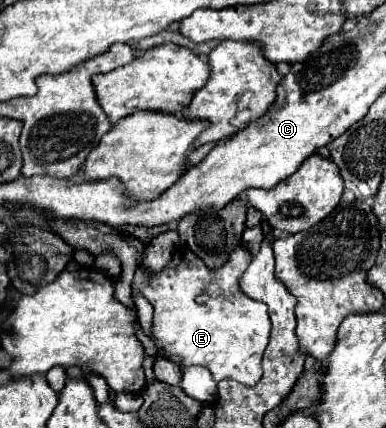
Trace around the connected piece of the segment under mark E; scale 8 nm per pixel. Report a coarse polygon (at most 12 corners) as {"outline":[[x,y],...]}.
{"outline":[[242,245],[208,269],[190,249],[136,271],[152,335],[176,365],[254,385],[266,303]]}

